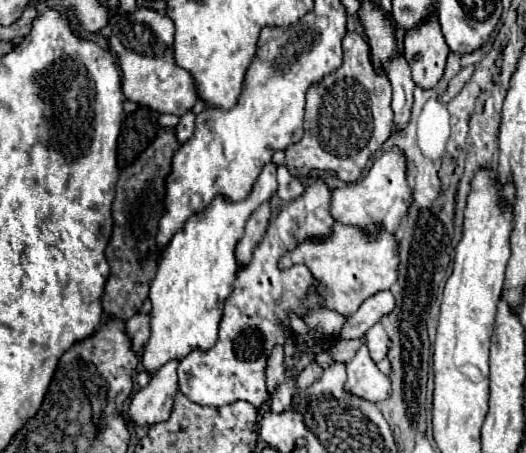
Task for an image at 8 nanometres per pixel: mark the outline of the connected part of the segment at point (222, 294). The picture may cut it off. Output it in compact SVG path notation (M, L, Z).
M266 163L252 193L242 203L230 203L222 197L214 199L204 211L192 215L184 229L180 229L164 247L156 277L150 285L150 339L142 353L146 373L152 375L164 363L172 359L180 361L194 349L208 351L214 347L222 317L222 299L228 299L238 271L238 263L234 259L238 237L242 237L244 223L252 211L260 203L268 201L276 193L276 187L276 165Z

